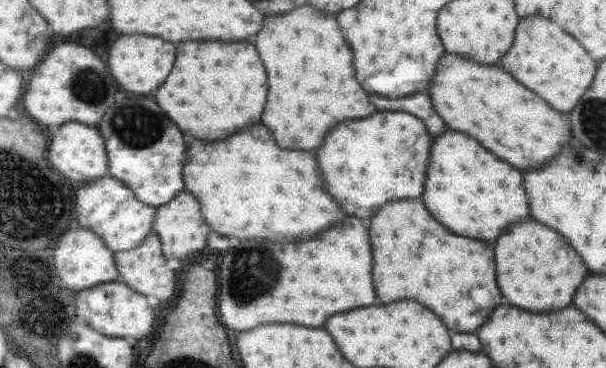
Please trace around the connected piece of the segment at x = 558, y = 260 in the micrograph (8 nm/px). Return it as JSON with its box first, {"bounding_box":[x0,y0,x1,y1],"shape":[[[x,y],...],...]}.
{"bounding_box":[495,218,587,313],"shape":[[[533,218],[509,224],[495,241],[497,249],[497,283],[511,305],[533,313],[549,313],[567,307],[577,285],[585,279],[587,267],[569,241]]]}

